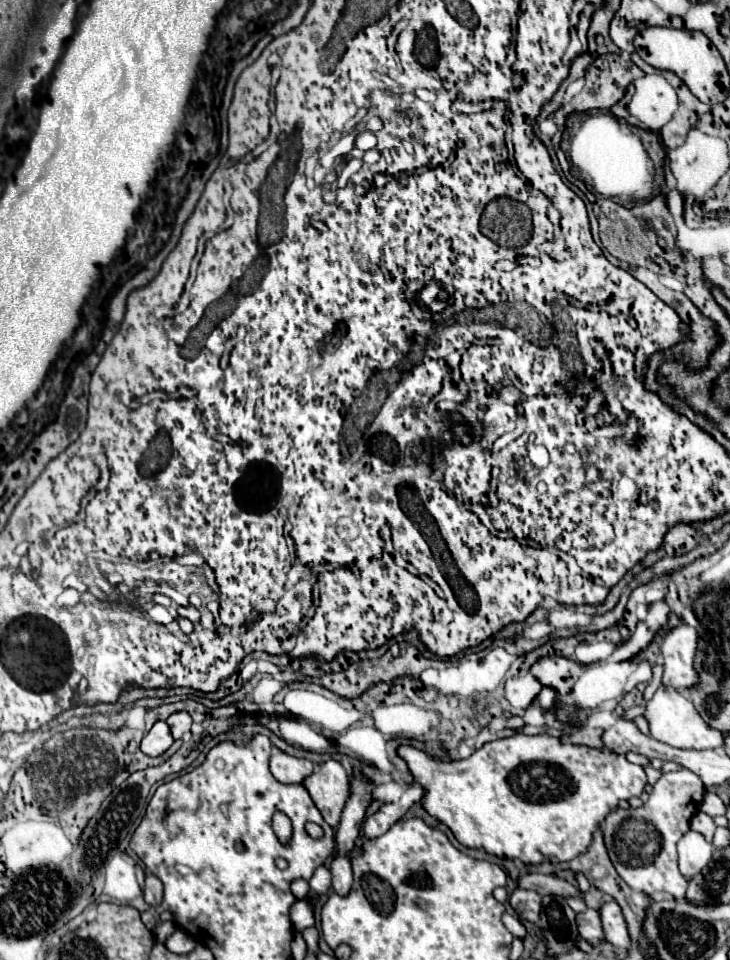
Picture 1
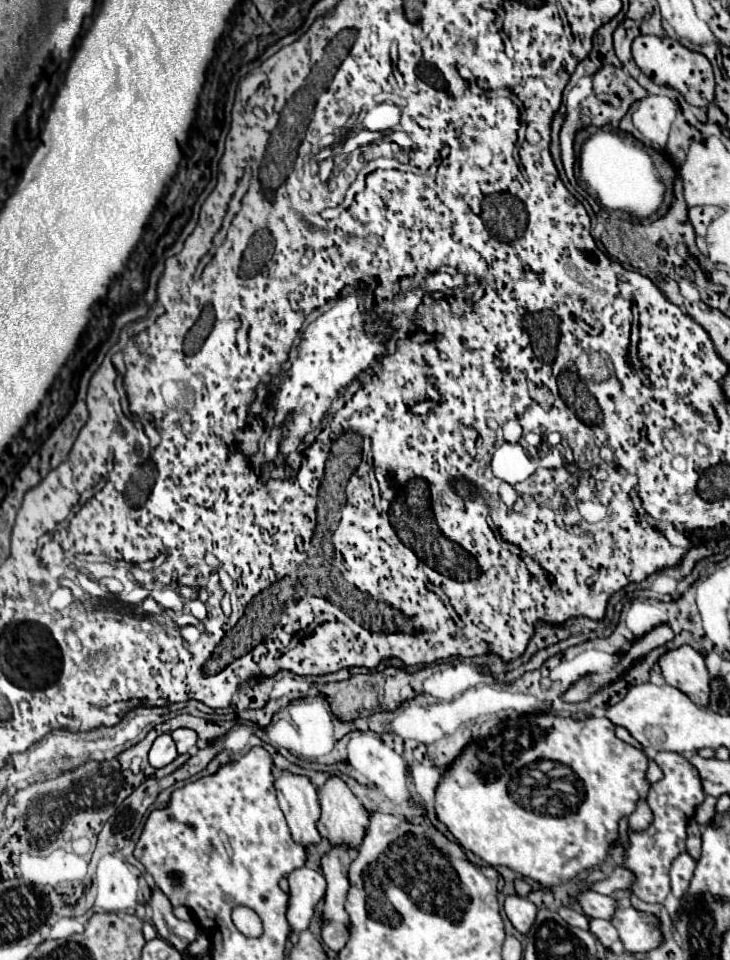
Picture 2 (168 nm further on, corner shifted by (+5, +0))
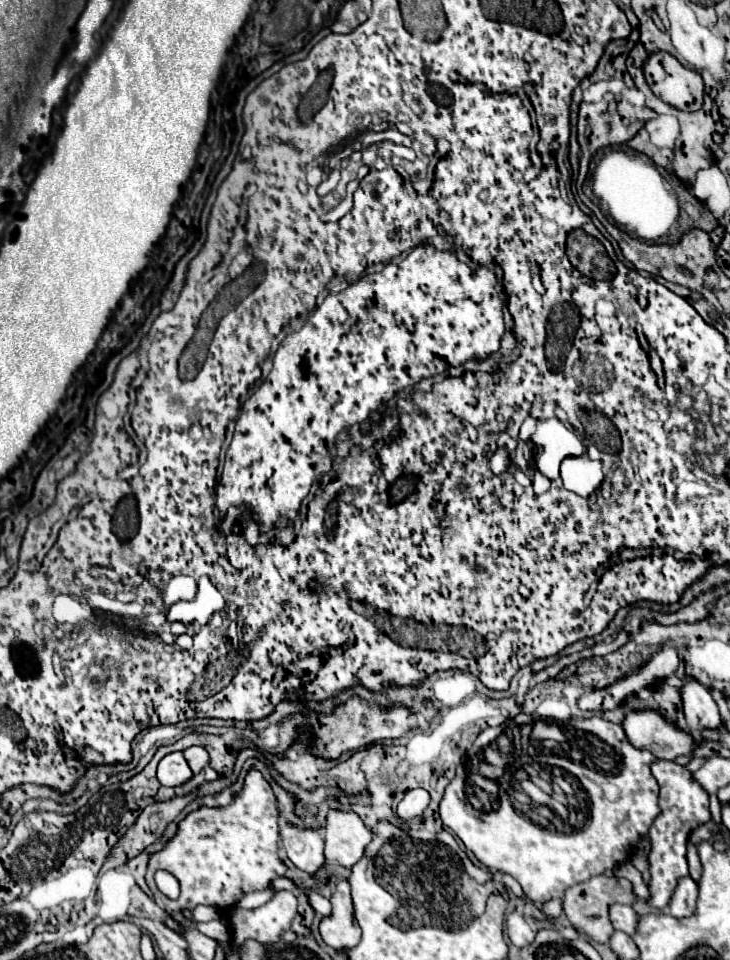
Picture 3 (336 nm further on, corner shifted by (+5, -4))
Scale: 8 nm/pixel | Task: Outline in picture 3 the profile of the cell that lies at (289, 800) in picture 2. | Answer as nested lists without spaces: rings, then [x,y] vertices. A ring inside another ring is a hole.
[[[281,824],[281,840],[289,860],[303,872],[315,874],[323,864],[323,830],[321,828],[299,828],[295,824]]]

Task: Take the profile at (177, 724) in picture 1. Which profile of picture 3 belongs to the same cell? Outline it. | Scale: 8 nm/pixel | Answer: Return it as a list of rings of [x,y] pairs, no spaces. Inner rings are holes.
[[[203,746],[185,748],[183,750],[183,756],[185,756],[185,760],[187,760],[187,764],[189,764],[189,768],[193,772],[201,772],[203,766],[209,762],[209,754],[207,754],[207,750]]]

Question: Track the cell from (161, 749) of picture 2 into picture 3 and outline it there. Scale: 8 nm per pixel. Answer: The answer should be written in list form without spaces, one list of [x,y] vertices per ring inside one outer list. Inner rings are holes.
[[[171,752],[171,754],[163,756],[161,762],[159,762],[159,766],[157,766],[157,778],[159,778],[159,782],[163,786],[183,784],[191,776],[193,776],[193,772],[187,766],[187,762],[183,760],[181,752]]]

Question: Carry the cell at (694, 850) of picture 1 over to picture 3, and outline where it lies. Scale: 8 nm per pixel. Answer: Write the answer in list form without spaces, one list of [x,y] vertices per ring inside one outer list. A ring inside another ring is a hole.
[[[691,876],[679,878],[677,888],[673,892],[673,898],[669,902],[669,914],[675,916],[675,918],[691,916],[691,912],[695,910],[697,892],[699,892],[699,886],[697,886],[697,882]]]

